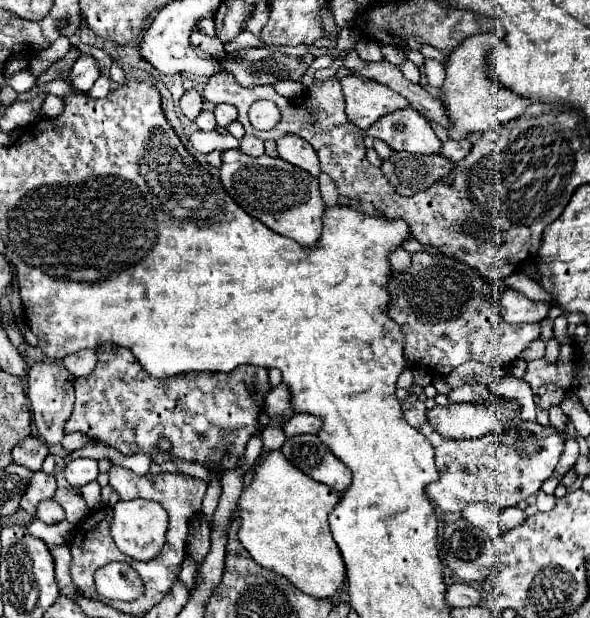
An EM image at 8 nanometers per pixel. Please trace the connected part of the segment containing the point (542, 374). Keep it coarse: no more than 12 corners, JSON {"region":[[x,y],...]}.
{"region":[[574,342],[560,346],[554,364],[528,362],[524,380],[548,410],[572,388]]}

